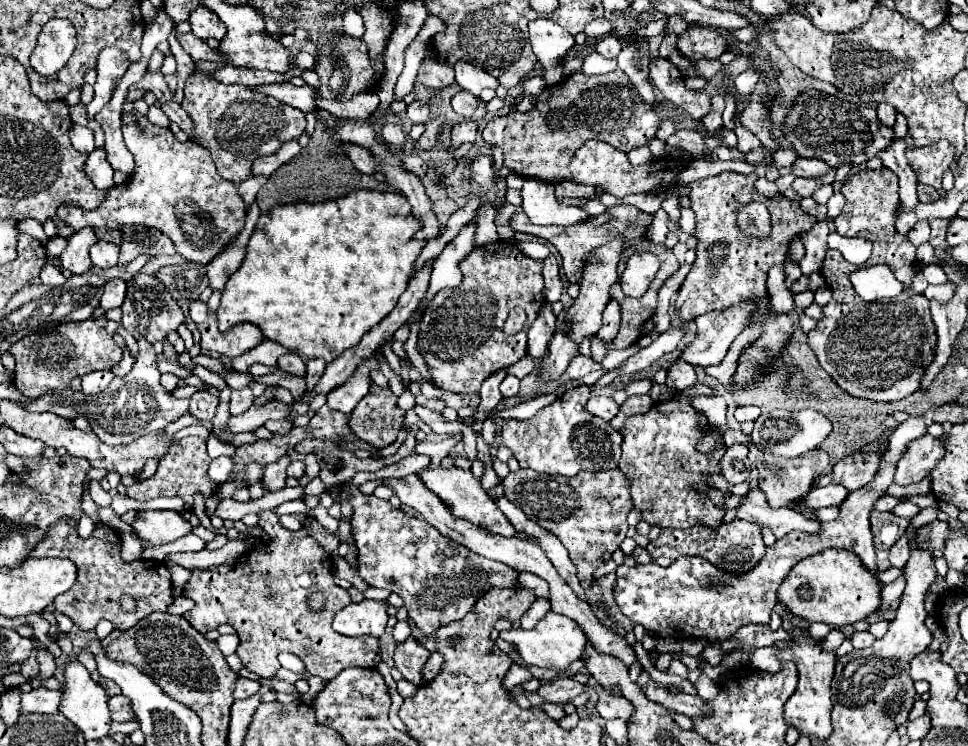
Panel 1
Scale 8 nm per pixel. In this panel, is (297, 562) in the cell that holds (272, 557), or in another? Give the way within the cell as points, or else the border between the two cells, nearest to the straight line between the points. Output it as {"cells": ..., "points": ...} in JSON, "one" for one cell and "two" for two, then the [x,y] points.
{"cells":"one","points":[[285,565]]}

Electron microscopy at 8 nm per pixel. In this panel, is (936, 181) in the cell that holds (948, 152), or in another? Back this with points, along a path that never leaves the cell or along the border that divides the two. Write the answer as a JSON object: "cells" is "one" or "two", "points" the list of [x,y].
{"cells":"one","points":[[946,161],[931,175]]}

